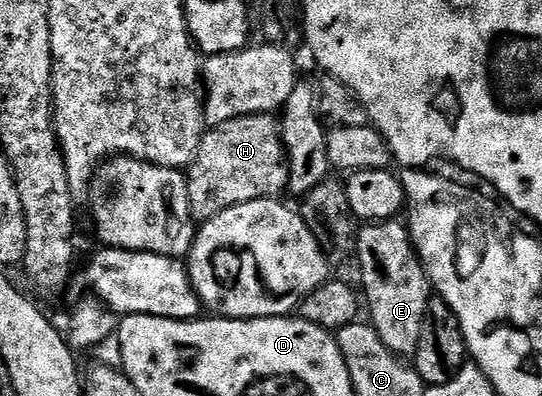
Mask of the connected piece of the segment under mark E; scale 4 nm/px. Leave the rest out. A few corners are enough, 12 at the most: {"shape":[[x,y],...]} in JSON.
{"shape":[[405,222],[358,232],[369,322],[393,355],[420,345],[432,284]]}

